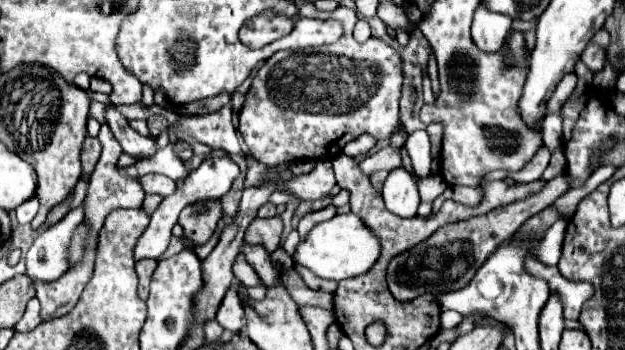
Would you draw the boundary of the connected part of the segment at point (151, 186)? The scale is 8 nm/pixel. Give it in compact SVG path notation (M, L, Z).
M145 174L139 178L139 182L143 184L145 194L159 194L165 198L171 196L171 192L175 192L175 182L161 174Z

